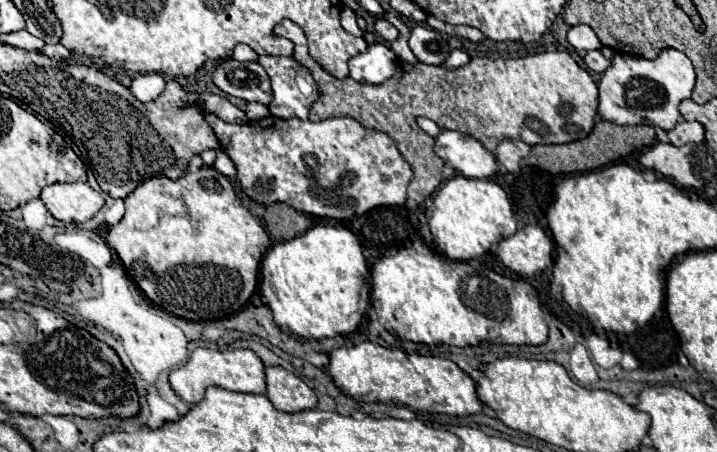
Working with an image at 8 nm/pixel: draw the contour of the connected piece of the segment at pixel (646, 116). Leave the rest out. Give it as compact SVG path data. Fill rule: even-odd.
M662 48L654 60L616 52L598 82L598 114L614 124L652 124L672 130L680 118L678 104L690 98L696 72L688 56L676 48Z

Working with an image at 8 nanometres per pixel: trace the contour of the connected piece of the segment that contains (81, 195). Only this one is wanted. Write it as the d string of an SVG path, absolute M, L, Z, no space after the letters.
M86 182L46 186L40 198L50 214L64 224L84 224L104 206L102 194Z

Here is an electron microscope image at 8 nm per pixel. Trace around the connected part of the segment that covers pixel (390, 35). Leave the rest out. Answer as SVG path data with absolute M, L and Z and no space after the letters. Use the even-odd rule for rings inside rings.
M376 20L376 32L378 32L384 40L388 40L388 42L392 42L392 40L398 38L398 30L396 30L390 22L386 22L386 20Z

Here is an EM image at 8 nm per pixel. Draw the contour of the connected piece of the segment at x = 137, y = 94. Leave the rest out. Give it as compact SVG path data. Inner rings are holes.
M160 74L136 76L130 84L130 90L132 90L134 98L138 98L140 102L150 102L164 92L164 78Z

